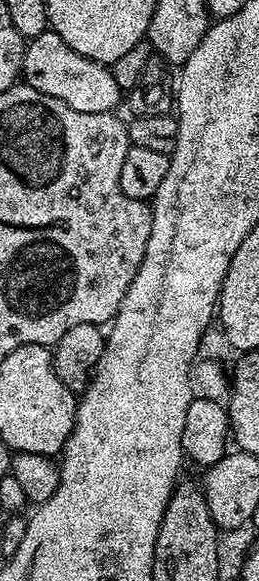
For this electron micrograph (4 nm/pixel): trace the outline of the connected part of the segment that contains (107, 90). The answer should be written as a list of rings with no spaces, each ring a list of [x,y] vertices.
[[[52,31],[28,38],[21,60],[21,77],[24,84],[35,87],[35,91],[43,91],[43,95],[51,95],[51,99],[59,99],[67,103],[67,107],[75,107],[75,111],[111,113],[123,101],[123,90],[115,83],[110,66],[79,55]]]

